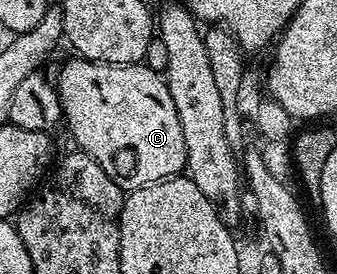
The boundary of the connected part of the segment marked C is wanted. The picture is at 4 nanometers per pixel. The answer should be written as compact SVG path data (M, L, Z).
M75 60L66 62L60 69L60 78L55 78L54 81L56 92L60 95L62 121L65 126L68 124L68 129L72 132L73 139L76 140L75 148L79 152L85 153L86 156L92 157L94 163L98 163L98 167L102 167L102 171L106 171L106 175L110 175L110 179L114 179L114 183L118 183L118 187L125 191L141 189L159 181L167 181L169 177L183 174L186 169L186 139L182 139L182 123L178 123L178 111L174 107L174 99L170 99L168 83L163 76L143 63L104 65L100 61Z

